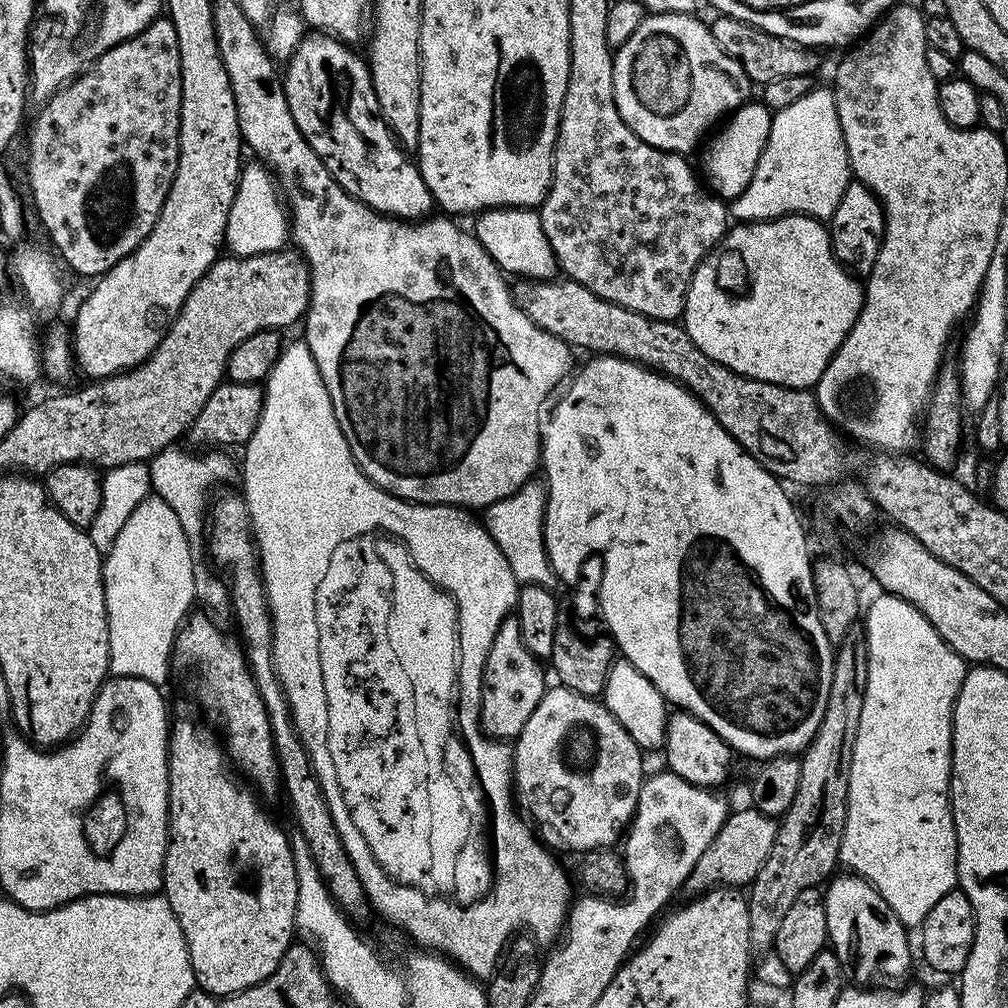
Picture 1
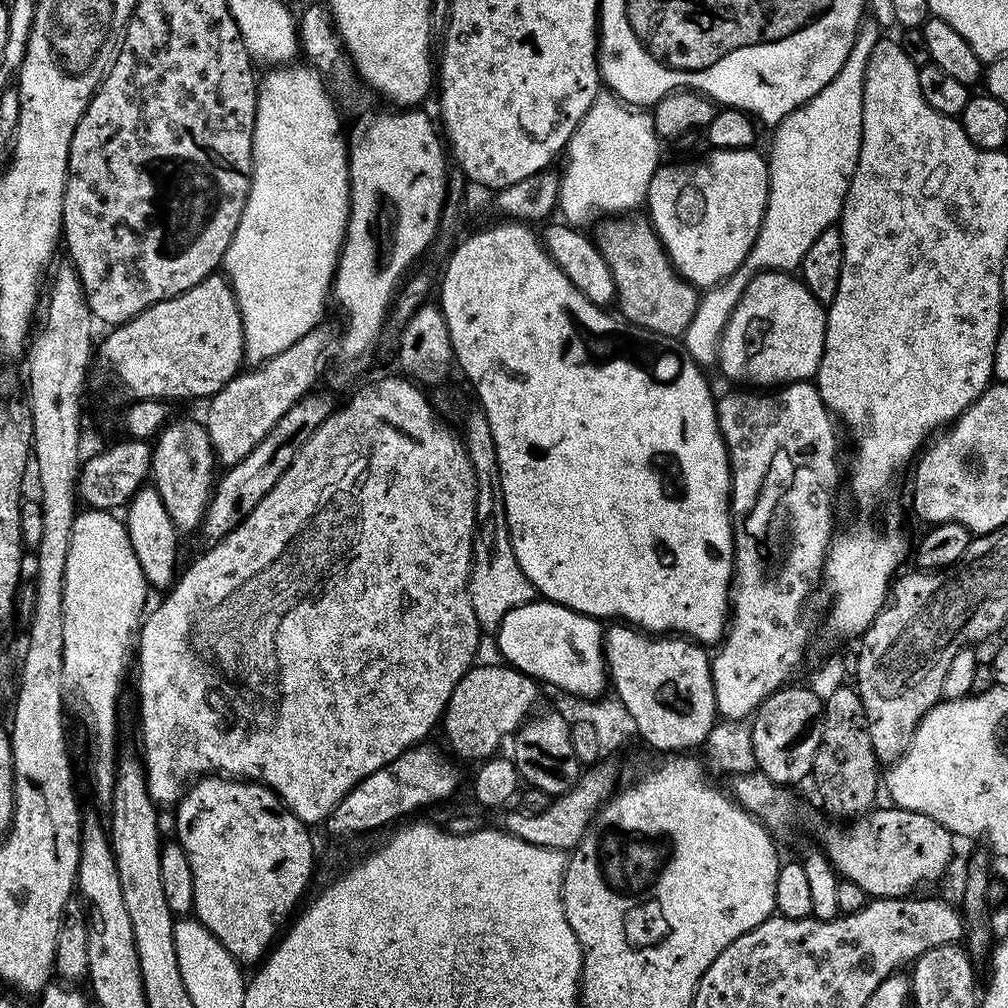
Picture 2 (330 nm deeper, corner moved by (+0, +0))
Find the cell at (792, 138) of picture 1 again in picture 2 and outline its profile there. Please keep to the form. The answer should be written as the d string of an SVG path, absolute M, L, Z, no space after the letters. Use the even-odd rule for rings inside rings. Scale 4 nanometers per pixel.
M865 18L860 21L860 28L856 31L856 41L850 50L850 54L846 58L846 62L842 62L842 70L835 76L832 81L826 86L822 86L822 90L818 90L818 94L814 94L814 98L810 98L802 106L795 108L789 116L785 116L779 124L775 125L772 136L772 153L767 153L766 159L768 162L768 205L764 211L764 221L758 230L758 238L754 238L754 246L750 250L750 254L746 254L744 265L738 270L734 270L734 274L730 274L725 280L719 280L713 288L707 289L697 299L696 309L694 310L694 318L690 318L690 326L686 326L682 337L682 347L688 353L688 357L696 361L701 366L715 365L720 354L720 339L724 333L726 322L730 318L730 314L734 314L734 310L738 306L738 302L742 298L742 294L746 290L749 280L757 276L759 272L792 272L799 269L802 258L806 258L806 250L810 250L814 238L818 238L818 234L822 234L822 230L833 227L840 219L840 211L844 209L844 199L848 193L848 187L852 181L852 175L856 169L856 163L860 157L860 144L862 143L862 94L864 93L864 79L866 78L866 66L870 62L870 54L874 50L874 46L882 38L882 29L875 19Z

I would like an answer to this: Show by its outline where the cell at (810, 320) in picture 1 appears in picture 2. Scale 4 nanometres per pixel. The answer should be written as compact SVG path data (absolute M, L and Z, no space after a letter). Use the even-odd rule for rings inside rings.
M759 272L749 280L734 314L730 314L726 322L720 339L718 368L721 368L730 379L737 380L740 383L737 385L740 386L756 386L752 384L783 386L811 381L824 353L827 329L825 305L816 301L803 280L792 272Z

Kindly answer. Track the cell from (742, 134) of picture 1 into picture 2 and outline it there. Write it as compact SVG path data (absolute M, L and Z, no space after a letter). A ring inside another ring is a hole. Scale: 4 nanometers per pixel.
M755 147L717 148L709 151L709 156L692 160L689 164L665 163L656 169L650 182L647 215L658 238L664 243L676 272L697 289L713 288L719 280L734 274L734 270L744 265L746 254L750 254L754 246L754 238L758 238L768 205L768 162L756 151Z

